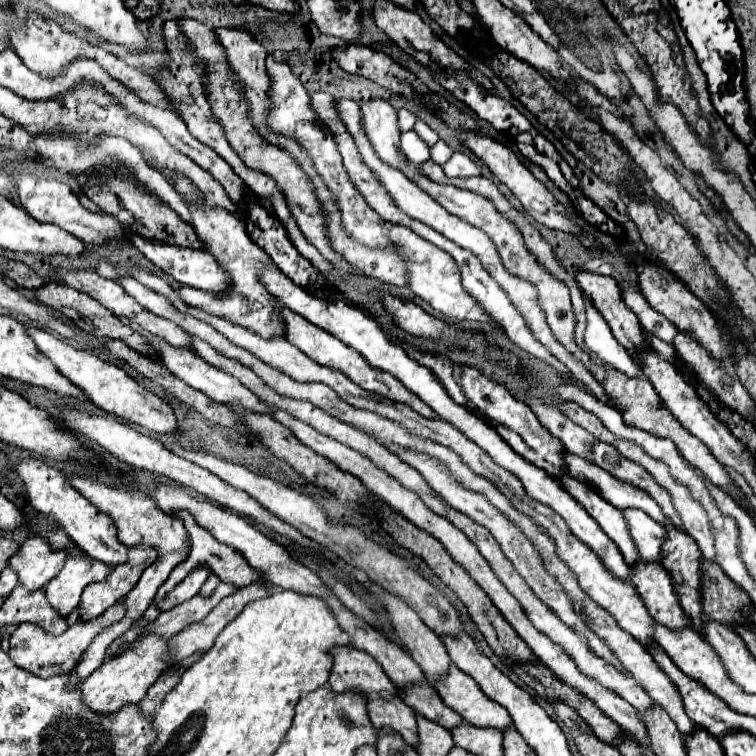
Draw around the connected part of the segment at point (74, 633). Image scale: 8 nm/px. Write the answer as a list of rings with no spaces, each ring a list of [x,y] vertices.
[[[118,601],[118,603],[114,603],[112,607],[108,607],[100,617],[96,617],[96,619],[92,619],[92,621],[82,621],[82,619],[78,619],[72,627],[68,627],[68,629],[66,629],[62,635],[58,635],[58,637],[48,635],[48,631],[40,631],[40,627],[36,627],[34,623],[20,623],[20,625],[16,627],[16,631],[12,633],[12,637],[10,637],[10,651],[8,651],[8,655],[10,655],[10,659],[12,659],[18,667],[22,667],[22,669],[26,669],[26,671],[30,671],[30,673],[34,673],[34,675],[38,675],[38,677],[52,677],[52,675],[70,673],[70,671],[76,667],[80,655],[82,655],[82,653],[90,647],[90,643],[96,639],[96,635],[102,633],[104,629],[112,627],[114,623],[122,621],[124,615],[126,615],[126,605],[124,605],[124,601]]]

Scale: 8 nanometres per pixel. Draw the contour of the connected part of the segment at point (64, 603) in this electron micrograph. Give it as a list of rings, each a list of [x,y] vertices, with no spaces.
[[[72,553],[68,555],[60,575],[46,585],[46,597],[50,605],[64,617],[80,603],[80,595],[88,583],[102,581],[112,569],[88,555]]]

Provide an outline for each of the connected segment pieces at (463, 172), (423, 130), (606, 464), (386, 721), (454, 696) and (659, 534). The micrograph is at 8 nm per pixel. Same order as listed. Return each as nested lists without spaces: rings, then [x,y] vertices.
[[[454,153],[442,165],[442,169],[448,177],[474,177],[474,175],[480,175],[480,167],[464,153]]]
[[[416,121],[416,125],[414,125],[414,131],[416,131],[416,135],[420,135],[420,139],[424,139],[426,141],[426,145],[428,147],[432,147],[432,143],[436,143],[438,141],[438,135],[424,123],[424,121]]]
[[[598,441],[594,451],[588,457],[592,463],[596,463],[598,467],[602,467],[604,471],[608,471],[610,475],[614,475],[620,481],[632,483],[634,487],[646,491],[664,511],[664,515],[676,525],[676,529],[684,531],[684,527],[680,527],[680,515],[676,515],[674,507],[672,507],[672,497],[668,495],[668,491],[664,491],[664,487],[660,487],[654,477],[640,465],[636,465],[634,461],[622,457],[612,445]]]
[[[334,647],[332,649],[334,655],[334,667],[330,673],[330,689],[334,693],[342,693],[346,689],[362,689],[368,697],[368,717],[372,713],[372,725],[376,729],[382,727],[390,727],[392,731],[400,733],[404,737],[404,741],[412,747],[418,747],[418,725],[416,725],[416,713],[400,699],[400,691],[392,685],[392,681],[388,679],[388,675],[384,673],[384,669],[364,651],[358,651],[354,647]]]
[[[456,665],[450,667],[444,681],[436,683],[436,691],[452,711],[462,715],[462,719],[474,727],[492,727],[502,733],[514,727],[508,711],[488,699],[478,683],[474,683],[470,675],[462,673]]]
[[[626,509],[624,517],[628,521],[630,535],[638,547],[640,559],[648,563],[660,563],[662,561],[662,543],[666,539],[664,525],[652,521],[644,511],[640,509]]]

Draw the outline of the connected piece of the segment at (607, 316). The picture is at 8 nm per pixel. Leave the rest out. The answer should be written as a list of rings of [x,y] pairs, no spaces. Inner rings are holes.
[[[576,269],[576,281],[582,293],[600,311],[620,345],[624,345],[628,351],[636,351],[636,347],[648,349],[648,343],[642,337],[642,327],[636,315],[624,305],[620,297],[620,287],[612,277],[602,277],[584,269]]]

